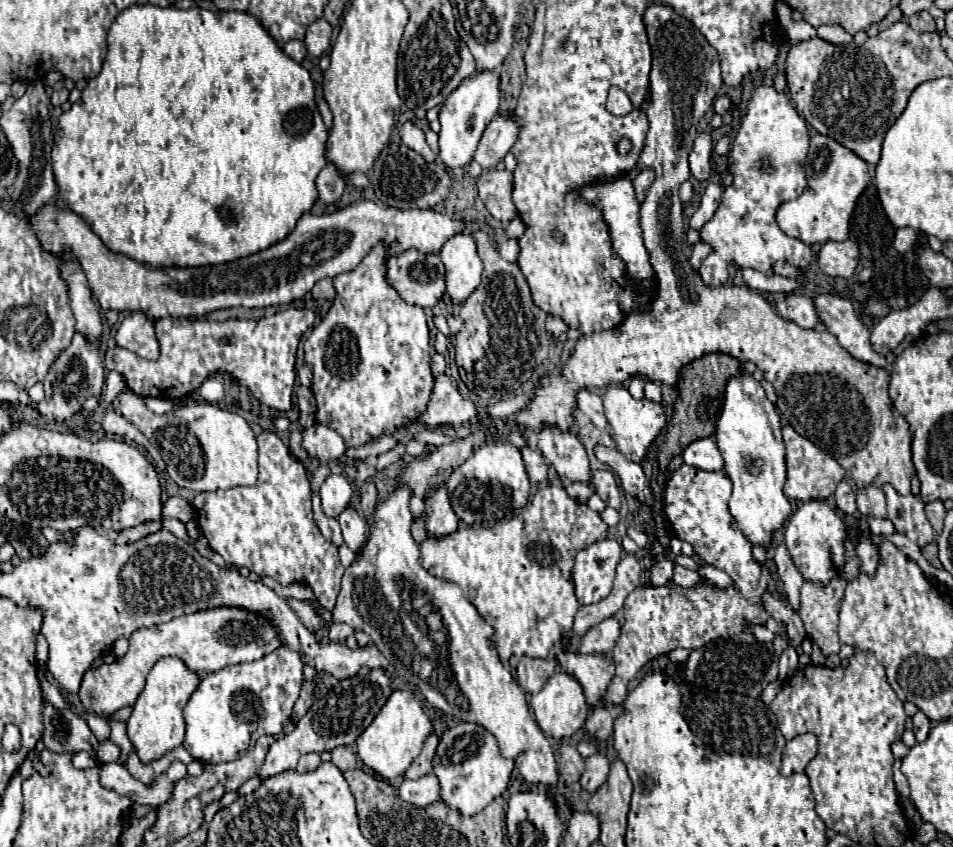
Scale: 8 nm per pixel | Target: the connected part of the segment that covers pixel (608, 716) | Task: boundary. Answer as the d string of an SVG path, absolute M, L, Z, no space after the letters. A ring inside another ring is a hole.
M617 705L613 709L605 709L605 707L595 707L591 717L585 723L585 733L591 735L593 739L599 741L607 741L613 735L613 723L617 717L621 717L625 713L623 705Z

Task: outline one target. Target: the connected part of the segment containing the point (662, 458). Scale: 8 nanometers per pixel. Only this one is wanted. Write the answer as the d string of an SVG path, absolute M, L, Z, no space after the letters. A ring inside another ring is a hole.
M709 353L691 361L689 365L685 365L681 369L679 381L677 381L679 397L673 405L673 417L667 425L667 433L665 433L665 439L663 439L663 443L659 447L659 455L657 455L661 471L666 471L672 458L675 455L681 455L681 451L691 441L709 437L715 431L715 423L717 423L719 411L721 411L721 405L723 405L725 381L737 375L737 367L738 375L740 375L740 362L737 359L724 353ZM715 375L717 375L717 379L715 379Z

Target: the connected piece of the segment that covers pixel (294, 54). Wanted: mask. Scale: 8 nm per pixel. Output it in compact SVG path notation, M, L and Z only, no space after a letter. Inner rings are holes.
M289 41L289 43L283 45L283 51L285 51L291 59L295 59L297 63L301 63L303 57L305 57L305 53L307 53L307 47L305 47L303 41Z

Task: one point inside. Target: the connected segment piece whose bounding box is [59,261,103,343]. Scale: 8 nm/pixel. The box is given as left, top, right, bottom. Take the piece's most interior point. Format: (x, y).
(88, 321)

